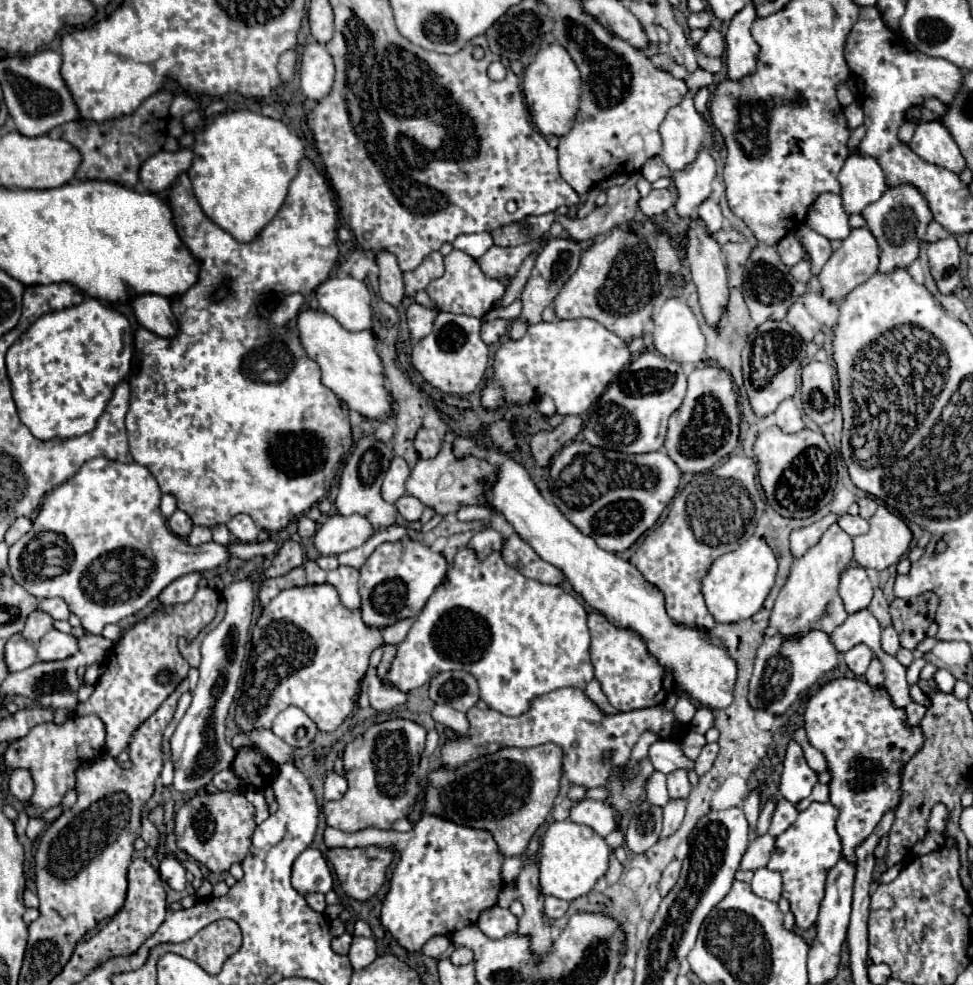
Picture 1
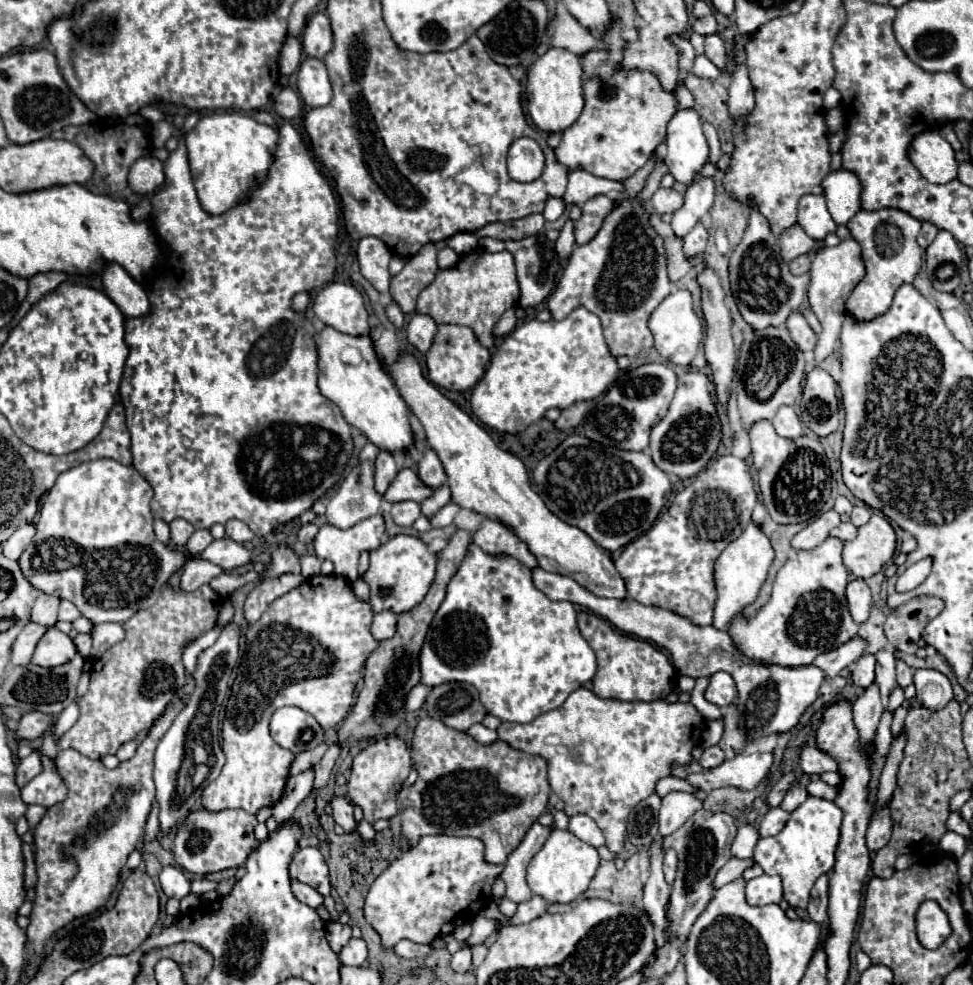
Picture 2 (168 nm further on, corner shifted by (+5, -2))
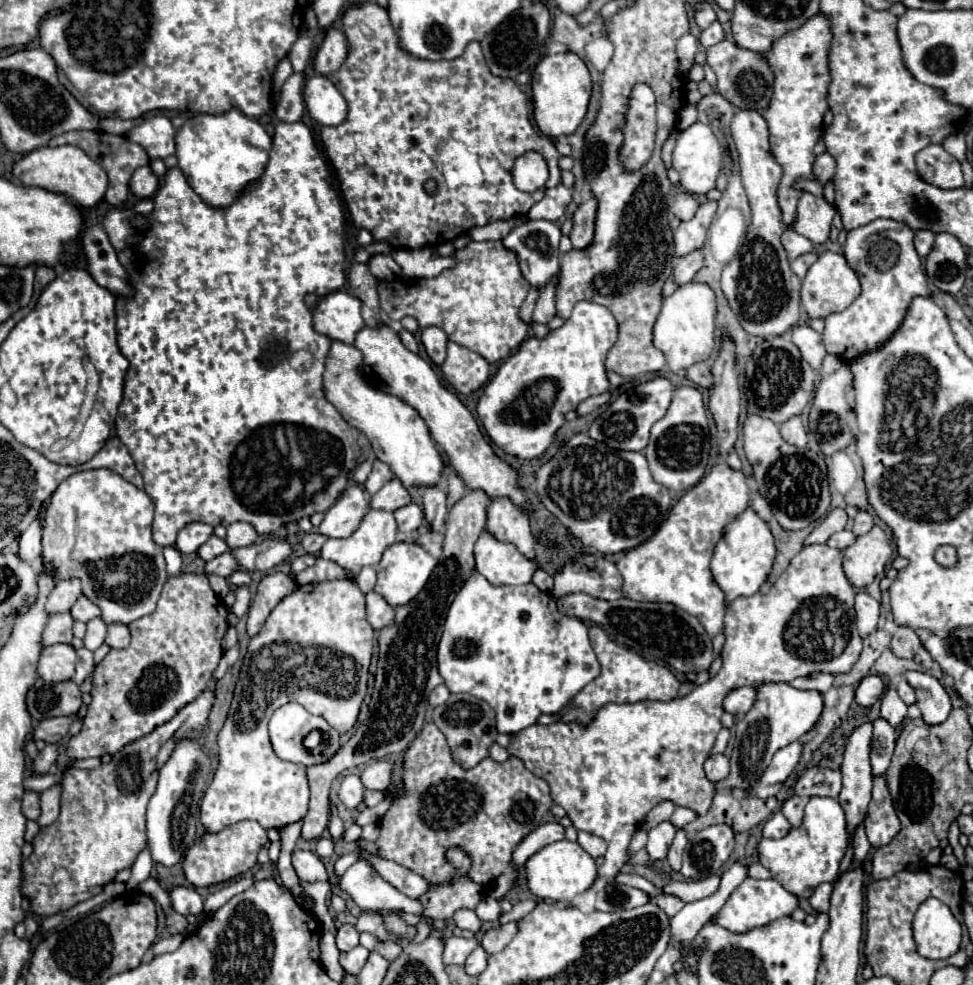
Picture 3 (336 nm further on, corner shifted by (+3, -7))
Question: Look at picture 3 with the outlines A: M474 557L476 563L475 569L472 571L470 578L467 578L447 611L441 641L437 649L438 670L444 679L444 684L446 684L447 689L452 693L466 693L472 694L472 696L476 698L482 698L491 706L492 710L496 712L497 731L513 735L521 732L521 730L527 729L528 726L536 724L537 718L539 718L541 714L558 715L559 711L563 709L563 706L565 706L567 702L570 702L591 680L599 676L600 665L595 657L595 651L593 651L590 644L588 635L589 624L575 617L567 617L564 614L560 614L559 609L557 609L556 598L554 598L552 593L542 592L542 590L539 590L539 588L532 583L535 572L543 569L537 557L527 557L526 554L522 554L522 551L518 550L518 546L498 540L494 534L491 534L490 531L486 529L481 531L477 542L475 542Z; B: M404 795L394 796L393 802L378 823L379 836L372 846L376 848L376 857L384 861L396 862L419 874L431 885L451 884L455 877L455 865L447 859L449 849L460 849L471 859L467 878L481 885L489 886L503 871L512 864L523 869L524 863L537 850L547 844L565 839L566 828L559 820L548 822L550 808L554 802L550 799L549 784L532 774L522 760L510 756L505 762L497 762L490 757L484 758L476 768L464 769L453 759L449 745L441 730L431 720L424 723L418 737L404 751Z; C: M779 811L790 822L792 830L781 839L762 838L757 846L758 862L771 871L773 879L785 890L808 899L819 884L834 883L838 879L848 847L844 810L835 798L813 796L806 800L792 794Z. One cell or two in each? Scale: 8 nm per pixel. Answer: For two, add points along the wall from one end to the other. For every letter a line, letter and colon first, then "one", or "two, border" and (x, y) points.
A: two, border (474, 571), (476, 570), (493, 585), (531, 583)
B: two, border (545, 821), (535, 827), (516, 846), (511, 854), (511, 861), (513, 863)
C: two, border (806, 800), (802, 821), (797, 828), (792, 829)

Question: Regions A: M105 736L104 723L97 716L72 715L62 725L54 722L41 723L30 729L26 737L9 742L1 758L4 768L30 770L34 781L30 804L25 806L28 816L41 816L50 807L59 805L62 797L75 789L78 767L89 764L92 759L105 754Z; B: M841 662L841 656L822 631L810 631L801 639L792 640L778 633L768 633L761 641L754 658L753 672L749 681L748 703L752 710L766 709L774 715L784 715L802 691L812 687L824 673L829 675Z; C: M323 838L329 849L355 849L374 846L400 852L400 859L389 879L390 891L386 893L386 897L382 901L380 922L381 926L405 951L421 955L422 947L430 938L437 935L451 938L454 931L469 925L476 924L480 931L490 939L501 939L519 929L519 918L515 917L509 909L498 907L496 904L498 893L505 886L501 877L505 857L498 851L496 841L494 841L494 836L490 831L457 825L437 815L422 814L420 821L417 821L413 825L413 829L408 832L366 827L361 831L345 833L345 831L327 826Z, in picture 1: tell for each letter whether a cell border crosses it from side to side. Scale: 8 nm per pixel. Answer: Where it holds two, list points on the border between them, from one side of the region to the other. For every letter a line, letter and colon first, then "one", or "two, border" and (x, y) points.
A: one
B: one
C: two, border (496, 905), (494, 904), (484, 910), (477, 917), (476, 923)

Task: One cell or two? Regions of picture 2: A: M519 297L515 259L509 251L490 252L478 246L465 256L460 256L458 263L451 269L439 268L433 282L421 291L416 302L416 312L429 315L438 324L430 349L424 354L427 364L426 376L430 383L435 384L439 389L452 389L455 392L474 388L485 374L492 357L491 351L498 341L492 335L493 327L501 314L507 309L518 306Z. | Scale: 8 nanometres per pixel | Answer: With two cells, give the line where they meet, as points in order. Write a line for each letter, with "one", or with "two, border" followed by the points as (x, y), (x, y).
A: two, border (438, 324), (449, 322), (465, 324), (474, 332), (476, 338), (484, 346), (491, 349)

